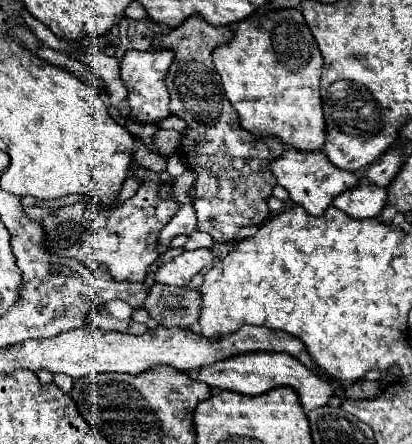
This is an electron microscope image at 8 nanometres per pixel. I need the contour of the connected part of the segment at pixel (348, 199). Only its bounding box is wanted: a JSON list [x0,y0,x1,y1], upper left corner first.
[333,182,385,218]

